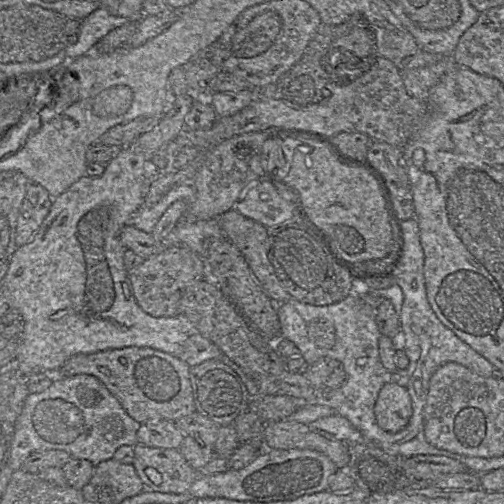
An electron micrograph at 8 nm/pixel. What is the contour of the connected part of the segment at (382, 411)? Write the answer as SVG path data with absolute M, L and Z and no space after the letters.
M388 382L379 391L374 415L384 431L397 433L403 430L412 416L412 402L407 388L398 382Z

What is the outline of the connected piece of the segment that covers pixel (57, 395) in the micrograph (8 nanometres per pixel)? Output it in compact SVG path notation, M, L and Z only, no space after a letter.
M88 374L69 377L55 376L53 383L44 391L30 393L24 402L21 414L14 423L14 433L9 457L9 466L15 472L23 469L24 462L34 452L64 451L72 459L82 459L97 465L113 459L121 446L135 446L140 423L133 420L119 401L109 392L99 379Z

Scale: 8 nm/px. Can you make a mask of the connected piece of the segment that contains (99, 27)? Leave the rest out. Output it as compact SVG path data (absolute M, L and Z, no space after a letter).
M99 7L81 21L77 41L65 48L67 59L93 52L95 45L106 34L128 21L124 17L113 15L107 9Z

